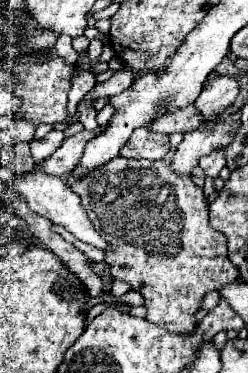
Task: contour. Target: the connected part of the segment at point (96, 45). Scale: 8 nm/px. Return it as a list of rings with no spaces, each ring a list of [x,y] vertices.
[[[101,34],[99,38],[93,39],[90,41],[90,45],[88,47],[88,56],[90,58],[90,72],[94,72],[95,68],[99,64],[98,57],[100,56],[103,48],[103,39],[106,35]]]

